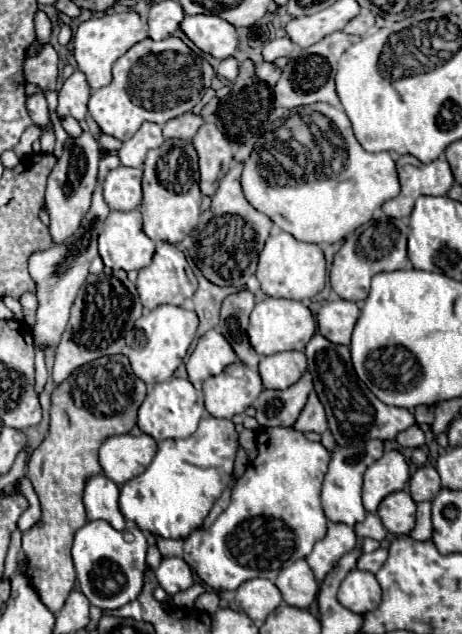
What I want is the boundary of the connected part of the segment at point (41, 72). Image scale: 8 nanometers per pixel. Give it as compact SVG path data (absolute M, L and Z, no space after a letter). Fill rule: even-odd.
M47 43L39 57L27 57L23 61L23 73L27 83L37 85L39 89L57 89L57 51Z

